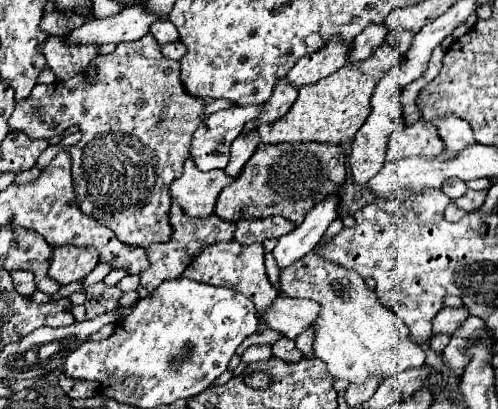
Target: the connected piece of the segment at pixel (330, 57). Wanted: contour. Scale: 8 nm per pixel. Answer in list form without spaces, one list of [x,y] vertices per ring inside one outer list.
[[[331,39],[321,51],[299,59],[287,73],[287,81],[299,89],[303,85],[313,85],[319,79],[333,75],[345,65],[349,49],[351,47],[341,43],[339,39]]]

